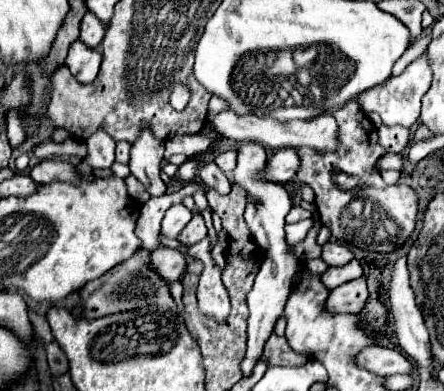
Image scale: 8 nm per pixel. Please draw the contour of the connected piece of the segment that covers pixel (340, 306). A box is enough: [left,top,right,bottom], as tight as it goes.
[326,278,368,314]

